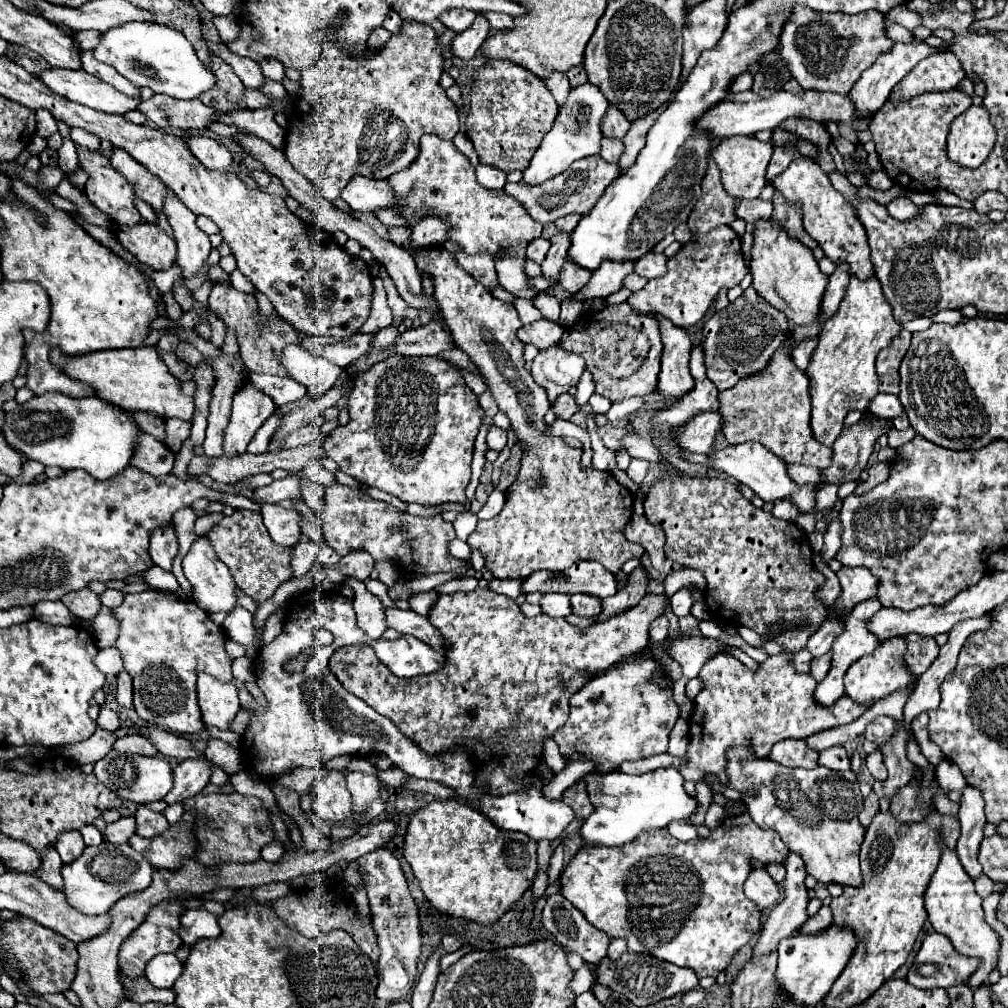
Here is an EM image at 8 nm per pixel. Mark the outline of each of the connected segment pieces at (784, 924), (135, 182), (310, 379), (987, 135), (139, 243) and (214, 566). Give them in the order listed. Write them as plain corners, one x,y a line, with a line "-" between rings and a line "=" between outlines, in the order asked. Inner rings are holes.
795,852
787,854
785,860
787,876
783,880
783,900
771,910
767,922
763,924
763,930
759,934
759,942
753,950
753,956
769,954
775,950
781,938
791,936
797,928
801,928
807,922
807,888
805,888
805,864
803,858
=
113,148
113,154
109,158
111,166
133,186
135,196
153,206
153,210
161,212
165,196
171,192
155,174
151,174
147,168
143,168
139,162
135,162
125,150
=
287,346
287,350
283,352
283,366
291,374
291,378
307,388
313,398
323,396
341,374
339,366
301,346
=
971,106
951,122
947,154
959,166
981,166
993,150
997,132
983,106
=
139,224
133,228
117,226
115,230
123,248
127,248
141,264
153,270
167,270
175,264
175,240
155,224
=
199,536
193,546
189,548
189,552
183,558
183,572
185,578
191,582
193,586
193,600
207,612
231,612
237,606
237,598
235,598
235,582
231,578
231,574
227,572
227,566
217,558
211,540
207,536

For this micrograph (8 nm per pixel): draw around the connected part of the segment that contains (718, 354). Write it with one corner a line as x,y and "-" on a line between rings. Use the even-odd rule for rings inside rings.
753,286
747,288
725,312
715,312
703,326
707,378
717,386
719,392
733,388
741,378
767,366
775,350
783,344
787,332
787,316
759,298

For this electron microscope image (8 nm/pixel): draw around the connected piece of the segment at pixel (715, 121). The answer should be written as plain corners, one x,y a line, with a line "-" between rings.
747,90
739,94
727,94
721,102
717,102
717,106
711,106
711,110
707,110
699,118
699,122
695,122
695,128
709,132
713,138
729,138
737,134
749,136
759,130
773,130
779,122
791,116
805,116
805,118
811,116
819,122
827,122
827,120
853,122
853,106
849,96
841,96
841,94
817,94
813,90
805,90
803,96
795,96
785,90
779,90
773,92
769,98
759,100
757,94

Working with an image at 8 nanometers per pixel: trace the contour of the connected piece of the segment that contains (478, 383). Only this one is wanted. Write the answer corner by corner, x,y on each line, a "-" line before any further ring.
456,364
456,367
464,377
466,384
477,396
482,395
488,389
487,385
484,383
483,379
480,376
467,371
460,365

